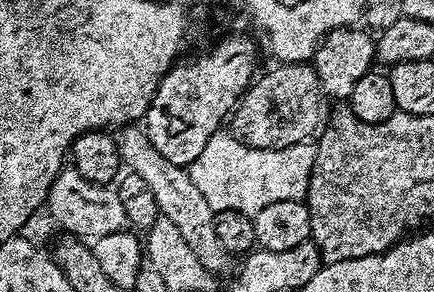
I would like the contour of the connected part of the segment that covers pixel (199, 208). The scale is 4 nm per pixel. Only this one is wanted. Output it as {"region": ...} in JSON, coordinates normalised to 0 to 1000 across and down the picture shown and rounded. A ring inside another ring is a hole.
{"region":[[[300,421],[276,432],[265,466],[281,568],[295,589],[323,599],[348,637],[348,658],[357,664],[357,695],[366,695],[371,740],[403,764],[426,829],[438,839],[440,860],[459,873],[459,901],[468,901],[468,914],[477,914],[484,935],[509,942],[509,932],[525,914],[532,880],[505,832],[505,805],[495,805],[491,716],[477,709],[477,682],[468,682],[459,640],[449,640],[433,575],[376,545],[376,531],[366,531],[366,517],[348,503],[348,476],[323,425]]]}

